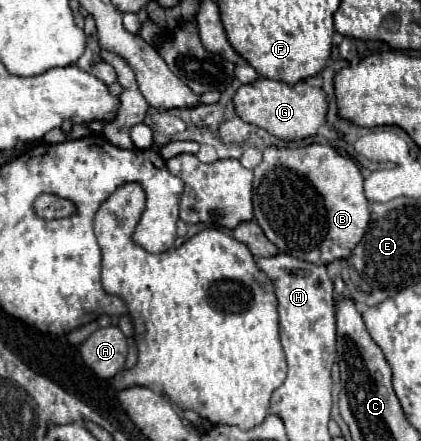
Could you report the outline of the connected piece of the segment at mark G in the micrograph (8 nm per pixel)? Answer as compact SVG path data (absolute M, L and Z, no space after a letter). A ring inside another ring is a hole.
M258 79L254 85L242 85L234 95L234 107L242 121L266 129L270 135L282 141L298 141L314 137L322 125L326 125L328 99L326 93L316 87L300 81L296 85L286 85L272 79Z

